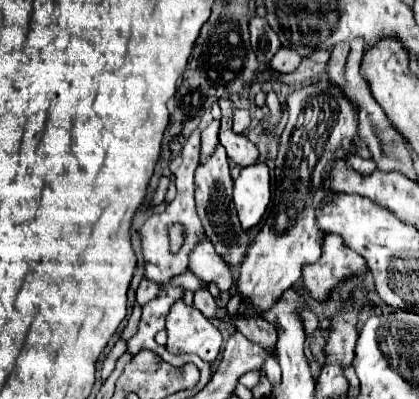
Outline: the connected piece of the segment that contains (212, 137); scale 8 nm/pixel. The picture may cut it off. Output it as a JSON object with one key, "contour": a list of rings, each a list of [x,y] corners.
{"contour":[[[218,120],[210,122],[204,128],[204,132],[202,132],[202,156],[200,158],[210,156],[210,152],[214,150],[214,144],[218,144],[218,128],[220,128],[220,122]]]}

